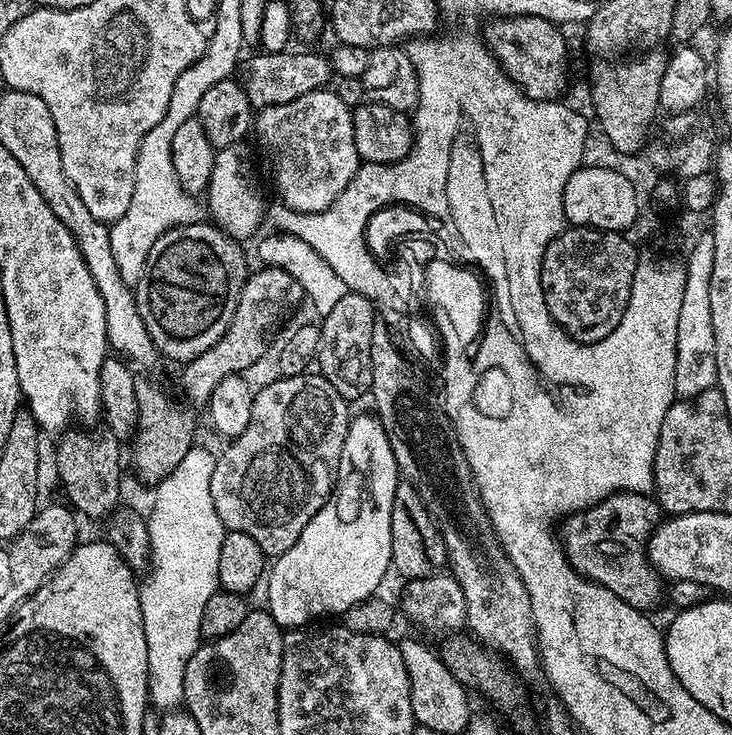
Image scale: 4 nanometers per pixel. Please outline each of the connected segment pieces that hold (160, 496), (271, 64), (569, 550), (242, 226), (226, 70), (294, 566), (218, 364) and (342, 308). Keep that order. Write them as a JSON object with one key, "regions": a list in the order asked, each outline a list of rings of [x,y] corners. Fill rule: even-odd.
{"regions":[[[[194,446],[178,462],[174,471],[161,480],[155,489],[156,501],[152,504],[152,516],[147,517],[152,547],[152,566],[140,590],[142,622],[146,634],[148,651],[148,699],[151,707],[161,708],[167,714],[179,709],[184,703],[184,683],[186,682],[186,662],[196,653],[202,643],[200,627],[202,610],[206,602],[221,587],[219,580],[219,555],[222,552],[226,529],[214,510],[214,498],[210,498],[210,478],[214,478],[217,457],[206,449]]],[[[261,51],[248,65],[245,63],[242,83],[246,98],[250,98],[253,109],[259,110],[270,106],[282,106],[282,102],[294,102],[302,94],[319,92],[329,87],[333,79],[332,61],[320,52],[265,52]],[[328,79],[329,84],[328,84]]],[[[616,492],[583,514],[573,514],[563,521],[562,543],[572,567],[606,590],[618,594],[630,606],[652,610],[662,600],[662,577],[646,559],[646,545],[662,523],[660,504],[642,492]]],[[[241,142],[217,151],[213,173],[210,176],[206,193],[206,206],[213,223],[238,242],[244,242],[244,239],[250,237],[259,228],[263,218],[264,221],[266,218],[266,204],[264,208],[264,200],[256,188],[258,178],[254,174],[252,156],[245,146],[246,144]]],[[[212,28],[208,49],[202,58],[186,69],[178,82],[174,82],[174,94],[170,94],[170,106],[162,122],[158,122],[158,126],[154,126],[154,130],[142,138],[134,170],[134,198],[130,198],[130,210],[126,210],[126,214],[122,214],[122,218],[116,220],[110,228],[110,248],[114,250],[114,262],[118,262],[118,274],[122,274],[130,286],[140,283],[144,263],[148,261],[154,242],[158,242],[162,234],[183,224],[199,224],[205,219],[205,205],[197,197],[182,190],[182,182],[178,182],[178,174],[174,174],[172,139],[174,130],[178,130],[182,122],[193,119],[199,113],[202,98],[206,98],[206,90],[210,90],[214,82],[222,82],[235,73],[232,71],[236,63],[237,68],[241,63],[240,51],[243,48],[246,48],[245,36],[228,36],[228,32],[217,32]]],[[[375,414],[353,415],[348,425],[346,442],[342,446],[342,458],[336,471],[336,486],[331,501],[322,510],[318,510],[314,518],[310,518],[298,542],[294,542],[290,550],[271,561],[266,576],[266,610],[274,622],[278,622],[280,629],[300,630],[313,622],[323,621],[320,620],[323,616],[339,617],[381,591],[380,583],[392,568],[392,511],[397,483],[398,469],[394,450],[390,450],[390,438],[386,438],[380,417]]],[[[267,266],[261,267],[259,270],[261,272],[253,271],[245,282],[238,302],[238,310],[234,310],[234,318],[230,322],[226,334],[214,346],[210,346],[210,350],[206,350],[206,354],[187,361],[183,365],[184,388],[188,392],[192,392],[193,402],[200,406],[207,405],[208,400],[212,397],[214,386],[218,386],[224,378],[247,373],[247,368],[254,367],[267,354],[268,347],[271,346],[272,339],[276,336],[276,331],[287,322],[288,315],[299,306],[300,300],[302,301],[304,296],[302,286],[294,278],[290,278],[290,274],[286,274],[286,270]]],[[[345,291],[334,306],[323,317],[320,329],[320,354],[318,357],[319,375],[325,376],[342,394],[345,400],[355,402],[359,396],[367,397],[372,390],[370,370],[370,338],[374,338],[374,326],[378,323],[378,308],[362,294]]]]}

